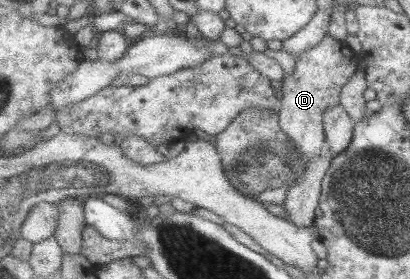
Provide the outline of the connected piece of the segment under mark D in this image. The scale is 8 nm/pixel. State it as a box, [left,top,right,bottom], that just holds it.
[280,34,361,161]

